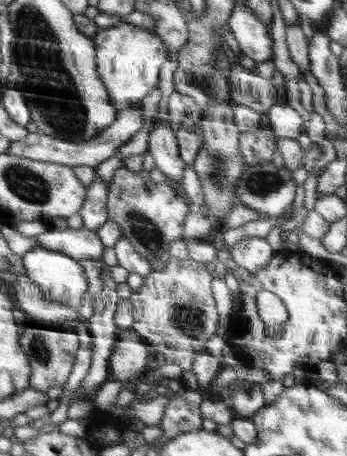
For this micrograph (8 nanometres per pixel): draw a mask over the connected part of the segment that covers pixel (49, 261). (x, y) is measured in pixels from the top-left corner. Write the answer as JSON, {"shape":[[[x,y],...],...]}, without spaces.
{"shape":[[[38,245],[25,253],[21,260],[27,271],[27,276],[39,286],[45,299],[72,308],[78,309],[80,307],[80,301],[82,301],[88,287],[88,280],[81,261],[68,254]]]}

